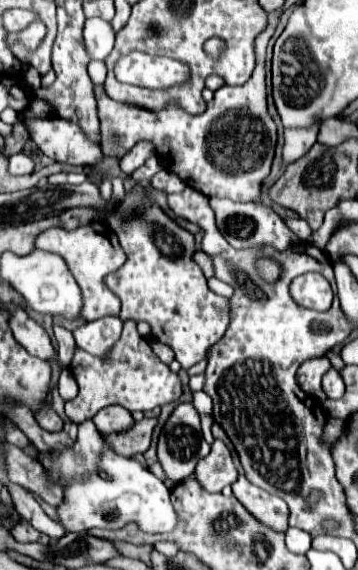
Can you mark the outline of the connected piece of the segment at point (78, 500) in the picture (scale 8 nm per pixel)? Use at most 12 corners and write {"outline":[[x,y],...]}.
{"outline":[[105,446],[57,508],[65,530],[171,532],[169,488]]}

